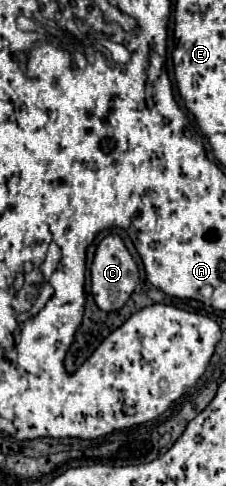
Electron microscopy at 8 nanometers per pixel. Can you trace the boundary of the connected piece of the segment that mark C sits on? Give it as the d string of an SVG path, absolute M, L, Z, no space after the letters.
M116 234L106 236L98 244L94 262L90 266L90 276L92 276L92 294L94 294L94 300L96 300L98 308L104 310L104 312L120 310L126 304L126 300L130 298L130 294L134 292L134 288L136 288L136 284L140 280L138 278L138 266L136 266L136 262L132 260L130 252L126 250L122 238L116 236Z

